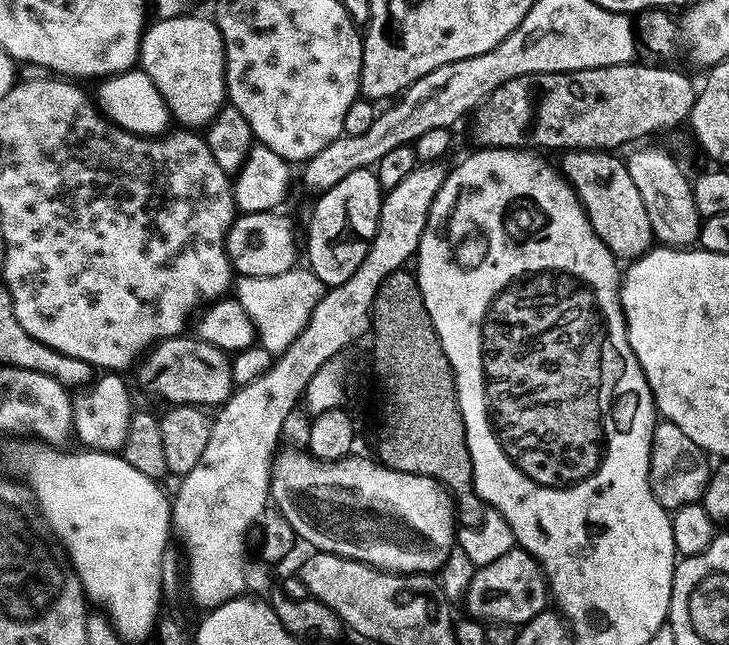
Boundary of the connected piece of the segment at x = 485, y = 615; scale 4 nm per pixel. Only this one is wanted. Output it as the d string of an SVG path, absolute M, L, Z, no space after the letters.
M514 546L506 550L502 558L494 558L494 562L475 569L462 604L468 607L469 617L481 622L519 626L530 622L530 618L542 614L549 607L548 580L540 569L540 563L525 548Z

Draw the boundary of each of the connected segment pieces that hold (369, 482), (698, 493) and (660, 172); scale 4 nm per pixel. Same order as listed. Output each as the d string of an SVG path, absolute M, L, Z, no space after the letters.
M288 446L288 449L277 451L272 458L272 482L270 485L271 503L290 522L290 526L296 531L297 537L309 544L309 549L317 552L329 552L345 556L351 560L357 560L363 564L369 564L375 568L380 568L384 572L426 572L435 573L443 568L449 554L454 549L454 541L458 531L458 521L454 515L454 501L449 496L447 490L438 483L434 478L426 478L418 474L409 472L399 472L393 468L387 468L386 465L377 462L375 459L367 460L364 456L349 454L340 460L319 460L307 450L301 450L299 447Z
M661 419L652 431L652 449L650 450L650 466L648 477L654 498L663 508L675 510L683 504L697 503L703 497L710 475L709 457L678 426Z
M636 146L631 149L633 150L629 156L626 156L626 163L628 169L630 170L630 178L634 178L634 186L638 186L638 194L642 197L642 202L645 203L646 214L649 215L650 226L652 230L653 239L664 245L665 247L691 247L695 245L699 241L700 236L700 221L702 219L700 213L697 210L696 203L693 200L693 192L692 192L692 180L689 177L684 177L684 172L680 169L680 164L675 160L674 157L671 156L668 152L663 152L660 148L640 148L644 146Z

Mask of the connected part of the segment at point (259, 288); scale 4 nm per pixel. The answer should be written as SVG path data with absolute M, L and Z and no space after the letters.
M297 266L286 270L286 274L274 274L270 278L254 278L237 275L234 280L234 299L240 303L242 310L256 327L259 347L267 352L279 354L287 350L294 338L302 334L308 325L314 306L323 298L326 286L307 266Z

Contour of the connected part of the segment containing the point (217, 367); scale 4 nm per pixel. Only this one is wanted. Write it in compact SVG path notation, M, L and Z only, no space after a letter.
M192 334L169 336L166 340L153 343L143 359L135 365L135 372L137 382L146 391L169 400L167 403L172 406L191 404L212 410L223 406L234 391L229 353L218 346L210 346L210 342Z

